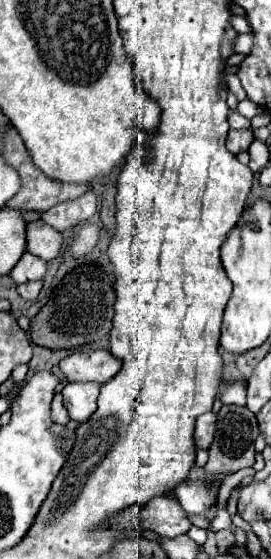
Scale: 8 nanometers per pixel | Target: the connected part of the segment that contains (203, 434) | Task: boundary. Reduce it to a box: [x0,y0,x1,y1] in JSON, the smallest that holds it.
[195,412,215,450]

